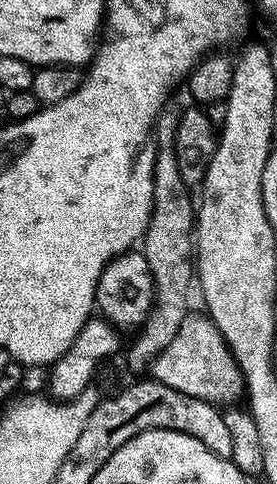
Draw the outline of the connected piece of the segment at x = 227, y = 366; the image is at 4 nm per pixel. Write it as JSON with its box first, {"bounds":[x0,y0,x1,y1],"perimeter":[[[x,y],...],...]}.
{"bounds":[148,313,240,405],"perimeter":[[[199,313],[199,315],[186,314],[176,337],[172,337],[172,341],[168,341],[168,345],[156,356],[148,371],[149,374],[154,374],[151,375],[153,382],[168,385],[168,389],[176,389],[180,393],[188,393],[188,397],[196,397],[205,403],[223,405],[222,403],[232,402],[238,393],[240,395],[238,363],[230,354],[230,349],[227,347],[224,337],[218,332],[210,316],[205,313]]]}

